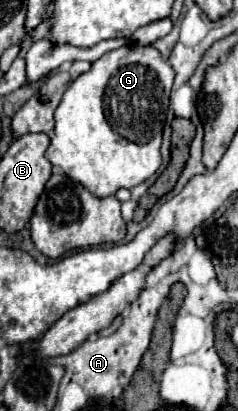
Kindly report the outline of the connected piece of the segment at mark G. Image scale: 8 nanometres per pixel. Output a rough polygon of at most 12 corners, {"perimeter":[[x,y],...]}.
{"perimeter":[[154,47],[74,79],[46,151],[96,197],[162,163],[174,69]]}

